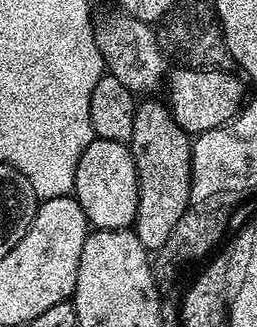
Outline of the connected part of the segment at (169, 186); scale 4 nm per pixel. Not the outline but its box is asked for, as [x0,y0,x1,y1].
[127,97,193,253]

